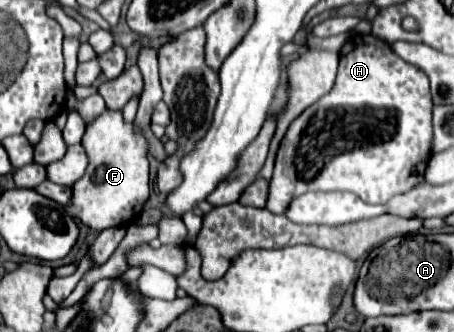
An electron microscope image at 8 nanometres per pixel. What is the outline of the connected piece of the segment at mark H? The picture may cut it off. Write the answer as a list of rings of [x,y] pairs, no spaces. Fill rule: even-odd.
[[[353,34],[341,48],[339,72],[333,90],[325,94],[319,102],[309,106],[289,126],[281,142],[275,172],[269,182],[267,210],[271,210],[273,214],[287,212],[291,222],[325,226],[341,226],[359,222],[363,218],[387,214],[387,206],[373,204],[385,204],[389,198],[425,184],[425,170],[431,158],[433,142],[431,112],[433,102],[429,94],[429,80],[425,78],[425,74],[419,68],[401,60],[387,42],[379,42],[379,38],[371,34]]]

